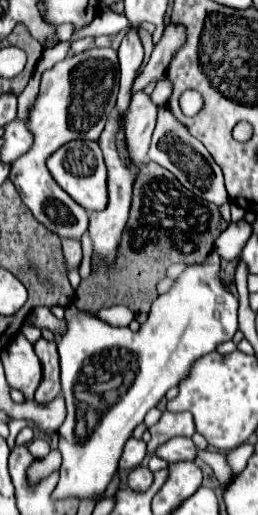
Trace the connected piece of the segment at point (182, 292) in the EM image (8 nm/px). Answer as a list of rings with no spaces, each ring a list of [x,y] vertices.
[[[211,251],[203,263],[187,265],[185,271],[175,279],[173,287],[153,301],[147,321],[139,327],[139,331],[101,323],[97,317],[73,307],[73,303],[65,309],[67,333],[59,339],[57,347],[61,359],[61,393],[67,403],[67,419],[57,431],[63,463],[61,479],[53,491],[53,499],[65,499],[69,495],[77,499],[93,499],[101,495],[117,473],[117,463],[125,441],[131,437],[133,429],[143,423],[147,411],[157,407],[171,387],[177,387],[181,379],[187,379],[195,359],[215,351],[219,343],[233,339],[237,331],[237,297],[225,289],[219,271],[221,259],[217,251]]]

